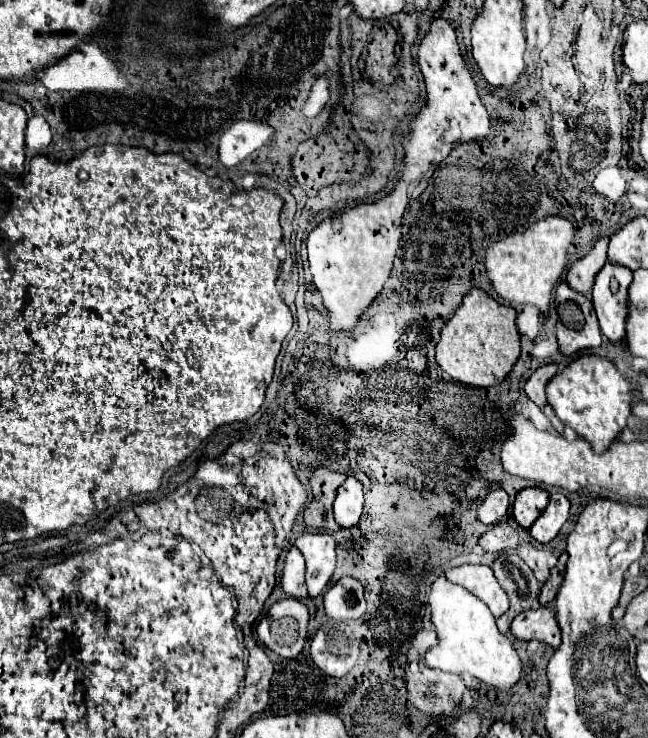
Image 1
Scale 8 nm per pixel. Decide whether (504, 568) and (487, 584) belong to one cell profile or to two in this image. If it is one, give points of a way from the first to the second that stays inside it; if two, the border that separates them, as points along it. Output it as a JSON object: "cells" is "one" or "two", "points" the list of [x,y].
{"cells":"two","points":[[491,566],[495,578],[497,578],[499,584],[507,591],[510,600],[509,609],[500,618],[496,619]]}

